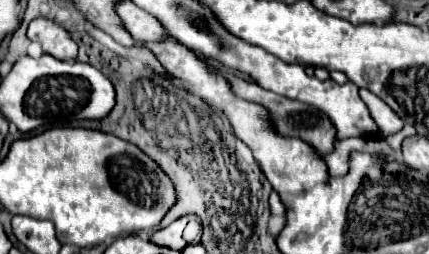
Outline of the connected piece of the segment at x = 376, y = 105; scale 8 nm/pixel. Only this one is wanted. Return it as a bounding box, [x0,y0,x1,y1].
[359,89,403,137]

